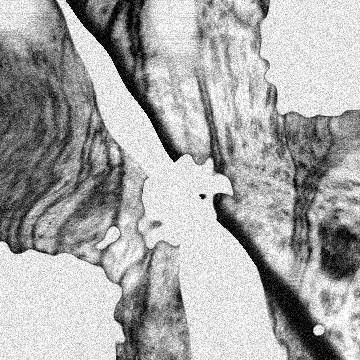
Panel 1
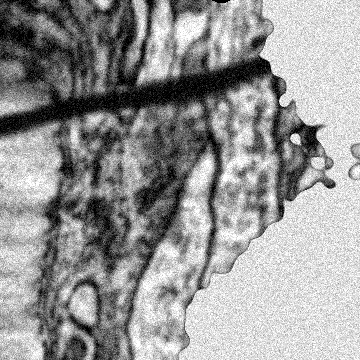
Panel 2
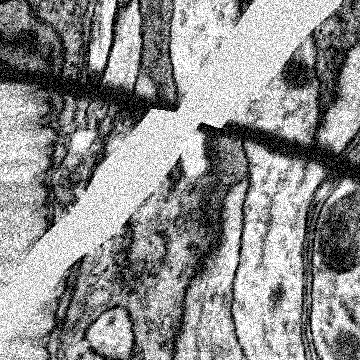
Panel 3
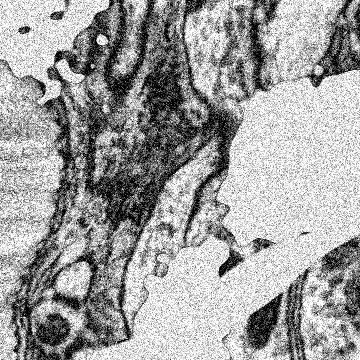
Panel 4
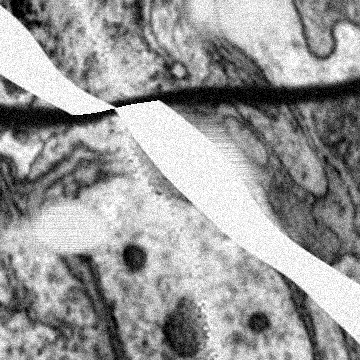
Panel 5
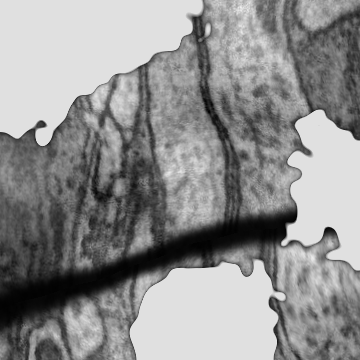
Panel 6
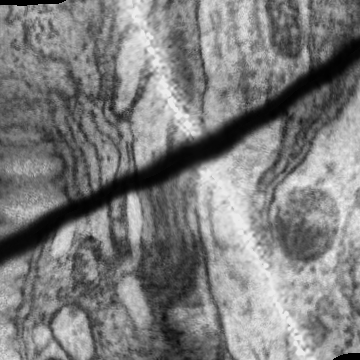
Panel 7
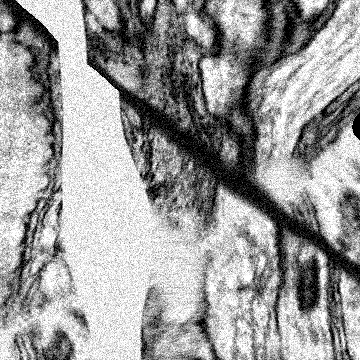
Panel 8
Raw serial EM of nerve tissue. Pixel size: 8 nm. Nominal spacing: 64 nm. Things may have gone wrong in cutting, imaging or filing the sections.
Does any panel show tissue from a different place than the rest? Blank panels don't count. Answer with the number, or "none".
5

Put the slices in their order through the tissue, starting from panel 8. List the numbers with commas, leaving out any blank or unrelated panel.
8, 4, 2, 3, 7, 1, 6

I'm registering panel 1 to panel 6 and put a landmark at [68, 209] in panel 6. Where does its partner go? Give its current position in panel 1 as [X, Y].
[40, 189]

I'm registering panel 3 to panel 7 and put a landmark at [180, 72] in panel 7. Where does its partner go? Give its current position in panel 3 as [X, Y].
[155, 74]

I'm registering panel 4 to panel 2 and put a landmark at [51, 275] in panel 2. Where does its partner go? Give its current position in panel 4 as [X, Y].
[44, 259]

